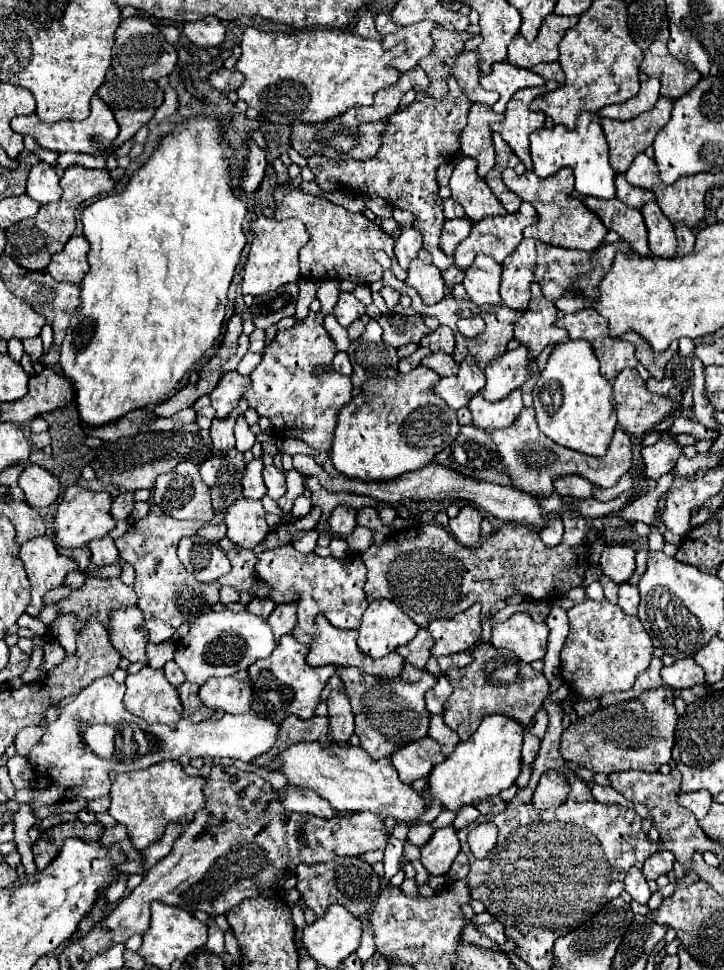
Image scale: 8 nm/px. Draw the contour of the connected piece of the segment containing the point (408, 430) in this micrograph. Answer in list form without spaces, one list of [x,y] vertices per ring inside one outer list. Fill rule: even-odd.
[[[418,365],[408,375],[398,373],[396,377],[388,377],[388,379],[368,379],[362,385],[362,391],[350,403],[346,403],[346,407],[338,411],[334,443],[330,453],[338,473],[352,479],[366,479],[366,481],[394,479],[398,475],[404,475],[406,471],[416,471],[418,467],[424,467],[440,451],[450,447],[458,437],[460,425],[458,425],[456,411],[446,407],[446,403],[434,393],[434,385],[438,381],[440,375],[424,365]]]

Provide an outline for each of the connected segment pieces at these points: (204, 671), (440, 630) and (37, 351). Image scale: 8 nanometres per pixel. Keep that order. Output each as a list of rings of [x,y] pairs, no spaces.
[[[210,611],[190,621],[190,631],[182,637],[174,651],[174,661],[186,673],[190,683],[202,685],[210,677],[226,677],[240,669],[248,669],[254,661],[266,659],[276,647],[274,635],[266,619],[248,611]]]
[[[474,603],[474,607],[468,607],[450,619],[436,619],[428,629],[434,639],[434,645],[430,647],[434,657],[468,651],[480,639],[480,603]]]
[[[40,337],[24,339],[24,341],[22,341],[22,345],[24,345],[24,353],[28,353],[30,363],[34,365],[34,363],[40,359],[40,355],[42,355],[42,339],[40,339]]]

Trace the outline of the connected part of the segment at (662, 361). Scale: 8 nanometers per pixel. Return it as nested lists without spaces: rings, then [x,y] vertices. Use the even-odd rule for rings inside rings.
[[[628,331],[626,335],[622,335],[622,339],[626,339],[626,341],[630,341],[634,347],[636,347],[636,357],[638,357],[638,361],[650,371],[650,375],[654,377],[654,379],[662,379],[664,377],[664,367],[666,367],[666,363],[672,359],[672,355],[678,351],[678,343],[674,341],[664,353],[654,353],[652,349],[650,349],[650,345],[638,335],[638,333],[632,333],[632,331]]]

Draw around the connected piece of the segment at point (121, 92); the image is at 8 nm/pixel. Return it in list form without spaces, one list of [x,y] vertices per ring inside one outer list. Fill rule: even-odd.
[[[114,79],[98,89],[98,97],[108,103],[120,125],[120,133],[112,143],[114,147],[120,147],[152,119],[154,111],[162,105],[164,93],[154,81]]]

